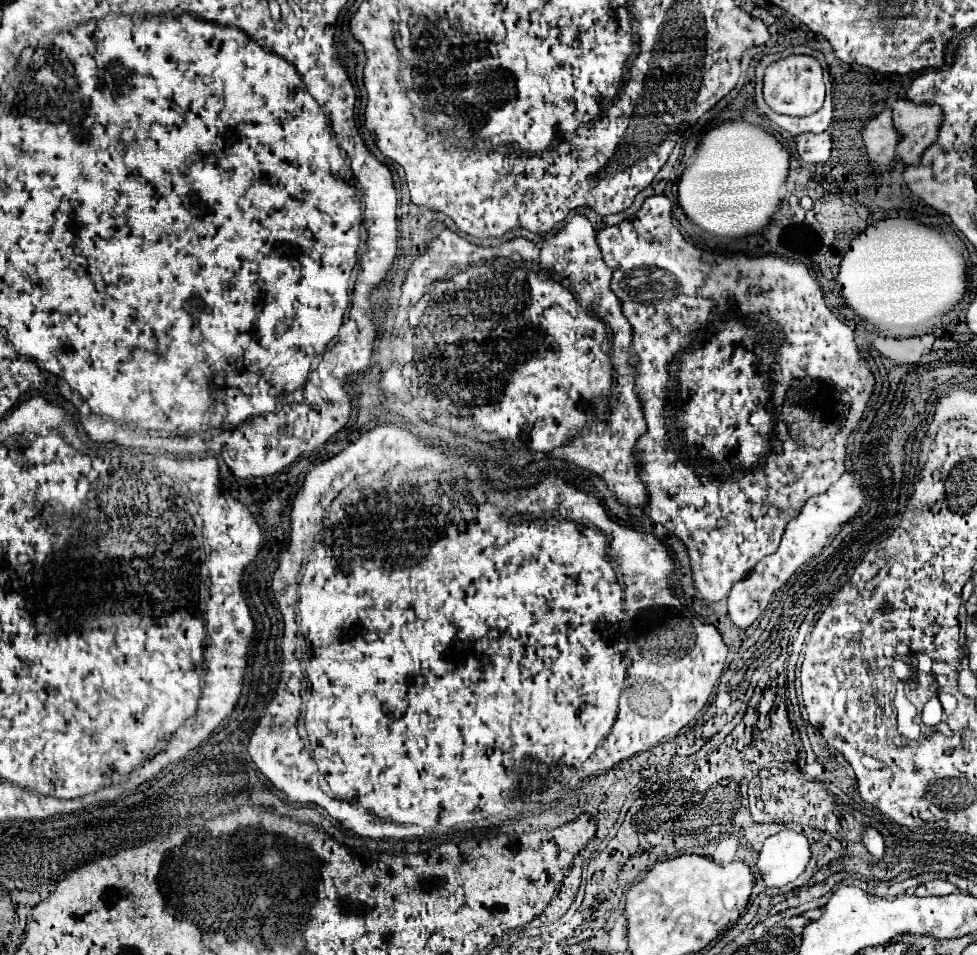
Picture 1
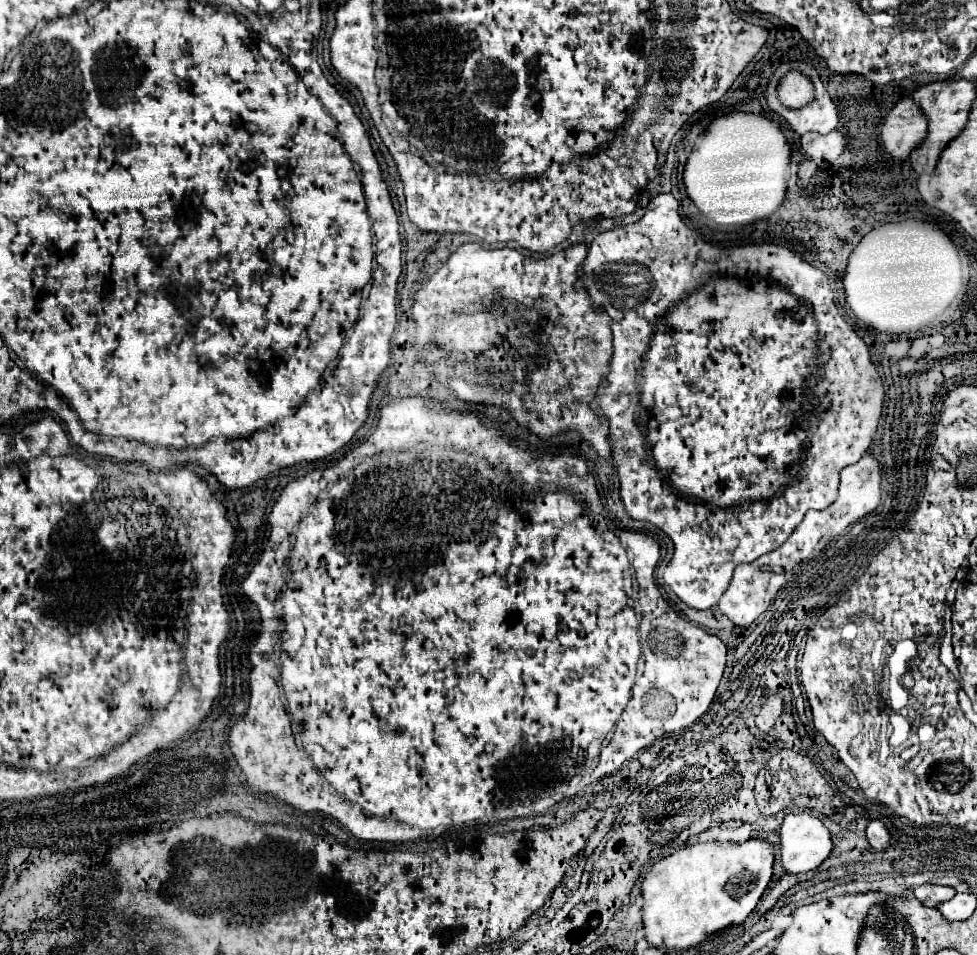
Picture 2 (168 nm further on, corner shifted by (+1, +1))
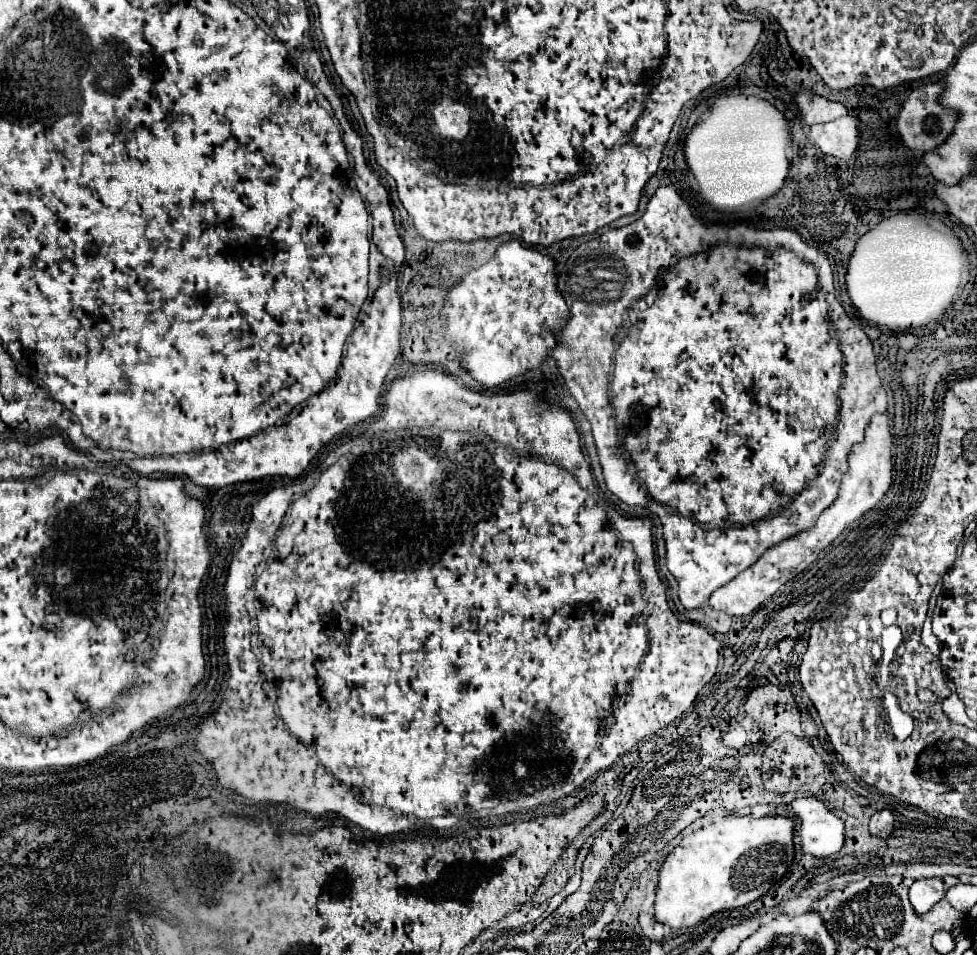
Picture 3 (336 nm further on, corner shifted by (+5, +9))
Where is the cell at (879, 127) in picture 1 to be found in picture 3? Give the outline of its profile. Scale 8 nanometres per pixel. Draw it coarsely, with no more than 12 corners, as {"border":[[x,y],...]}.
{"border":[[943,83],[905,101],[897,129],[909,149],[945,143],[957,113],[939,103]]}

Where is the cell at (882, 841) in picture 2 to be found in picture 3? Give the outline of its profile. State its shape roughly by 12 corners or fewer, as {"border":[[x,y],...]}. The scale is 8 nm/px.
{"border":[[889,809],[875,813],[869,831],[877,837],[889,837],[893,815]]}

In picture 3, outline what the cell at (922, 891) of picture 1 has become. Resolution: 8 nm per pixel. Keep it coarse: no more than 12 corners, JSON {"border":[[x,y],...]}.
{"border":[[917,879],[909,889],[921,917],[945,897],[941,879]]}

